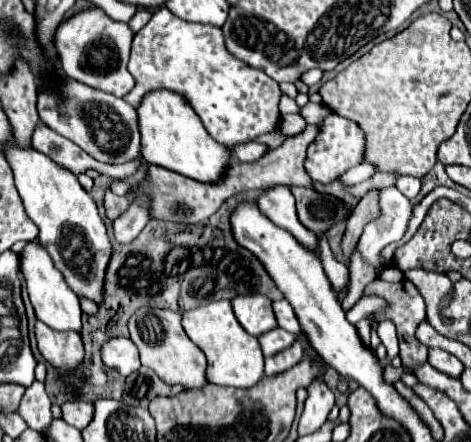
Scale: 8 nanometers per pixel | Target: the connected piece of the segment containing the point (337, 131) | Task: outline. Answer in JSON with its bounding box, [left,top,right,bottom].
[306,114,362,184]

